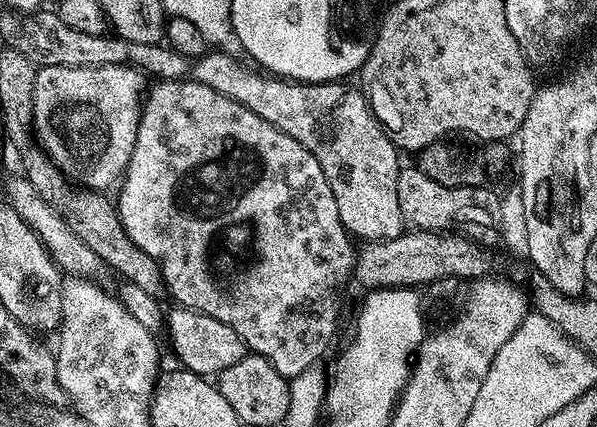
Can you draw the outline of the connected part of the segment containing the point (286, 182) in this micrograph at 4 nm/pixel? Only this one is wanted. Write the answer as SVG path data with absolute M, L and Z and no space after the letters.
M190 78L161 80L152 85L142 97L133 154L118 185L117 213L125 234L159 264L166 291L171 291L176 305L209 314L209 318L217 318L217 322L233 326L233 330L237 330L240 338L247 343L248 349L254 355L265 357L275 367L277 374L290 378L301 374L301 370L316 367L335 336L339 291L346 286L347 279L352 279L357 255L356 245L351 245L352 237L341 222L341 214L337 214L337 198L333 198L333 190L329 190L325 170L321 170L317 158L313 158L313 154L309 154L301 142L289 138L289 134L277 130L277 126L265 122L265 118L253 114L253 110L241 106L241 102L233 102L233 98L225 98L225 94L217 94L217 90L209 86L198 84Z

